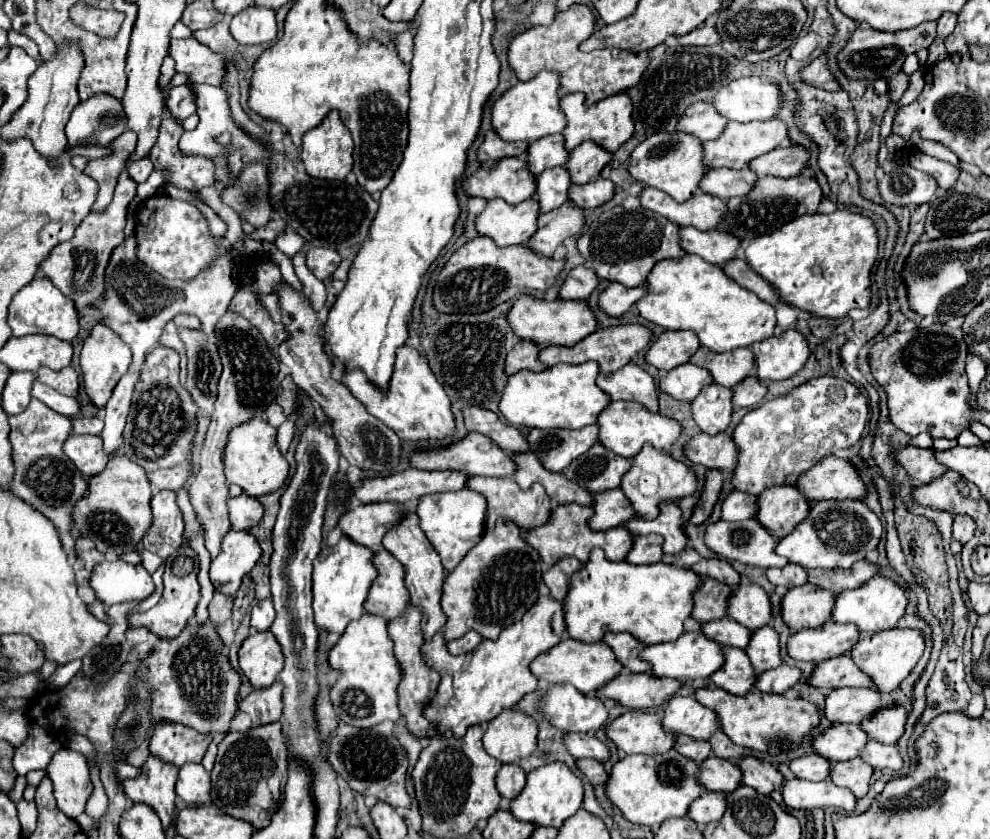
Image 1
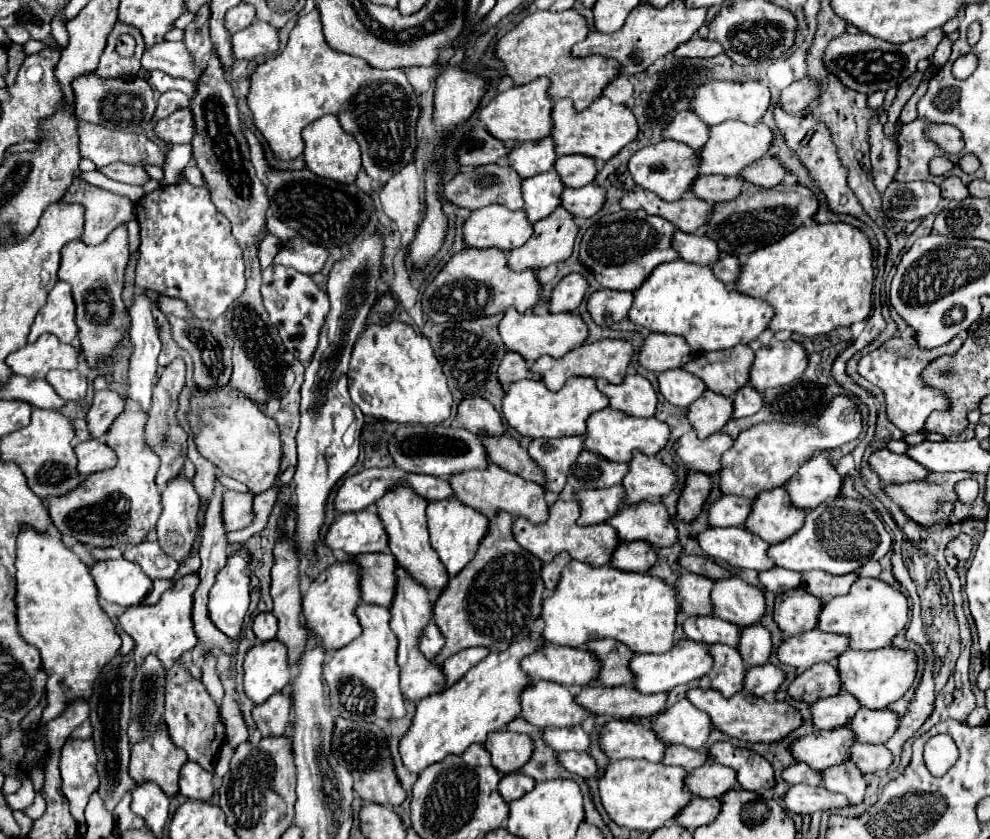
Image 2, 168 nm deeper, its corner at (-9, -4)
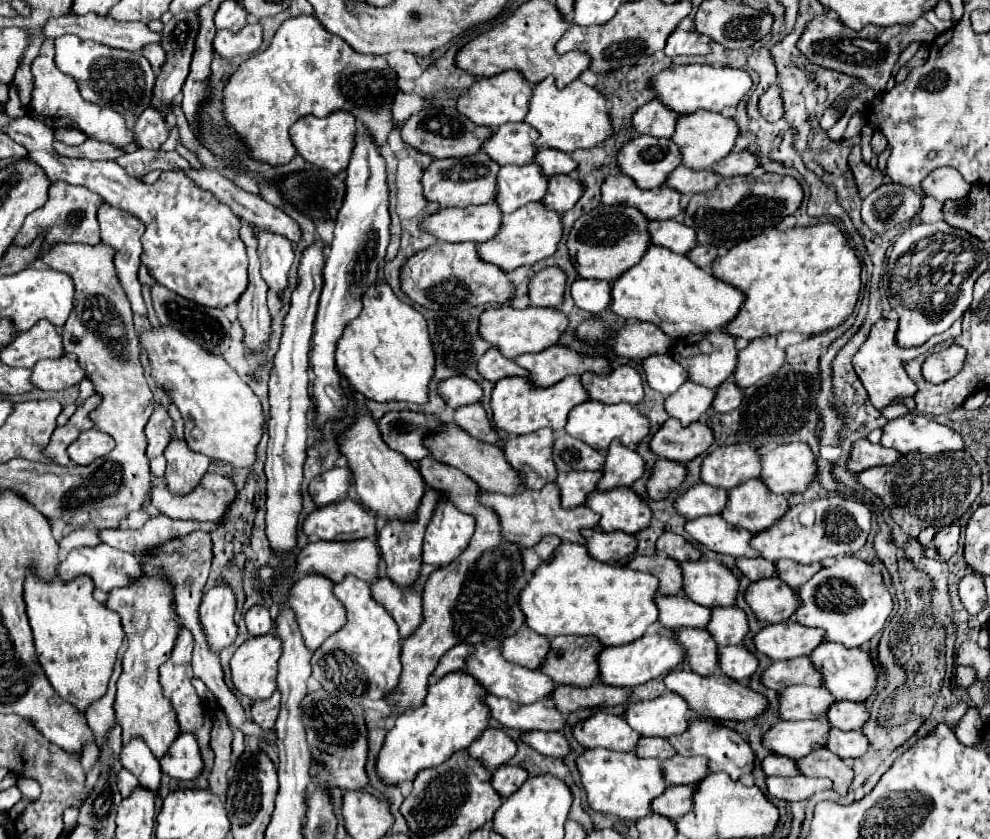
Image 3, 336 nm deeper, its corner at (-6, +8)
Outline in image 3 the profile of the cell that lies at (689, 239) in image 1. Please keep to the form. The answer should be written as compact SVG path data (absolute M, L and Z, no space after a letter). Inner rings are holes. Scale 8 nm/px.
M652 220L648 222L650 244L668 248L678 254L686 254L690 248L696 246L694 230L686 228L682 222L674 220Z

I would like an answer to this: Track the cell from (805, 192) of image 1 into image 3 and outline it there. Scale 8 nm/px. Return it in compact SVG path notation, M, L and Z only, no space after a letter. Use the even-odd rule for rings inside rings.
M782 176L778 182L760 182L748 178L722 178L718 186L708 194L694 194L684 208L684 226L696 230L698 244L710 244L716 248L732 248L734 244L758 236L766 228L774 228L782 218L794 214L802 202L800 184Z

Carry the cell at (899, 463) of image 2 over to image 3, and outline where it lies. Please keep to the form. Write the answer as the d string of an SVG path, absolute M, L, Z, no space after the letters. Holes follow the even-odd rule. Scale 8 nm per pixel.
M866 438L856 440L850 448L850 456L846 460L846 468L850 472L862 472L872 466L882 466L882 464L894 464L900 458L900 452L894 452L890 448L882 448L880 444L872 444Z

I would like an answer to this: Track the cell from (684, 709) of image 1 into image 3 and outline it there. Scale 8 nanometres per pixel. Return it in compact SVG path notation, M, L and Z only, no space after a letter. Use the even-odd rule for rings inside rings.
M674 692L628 704L624 718L640 736L682 734L688 728L688 704Z

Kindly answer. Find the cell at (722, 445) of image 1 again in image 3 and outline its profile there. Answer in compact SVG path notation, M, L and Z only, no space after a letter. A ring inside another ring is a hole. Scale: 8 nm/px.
M668 418L650 438L650 450L656 456L684 464L698 454L706 452L714 444L712 430L702 422L692 422L690 426L678 424L678 420Z

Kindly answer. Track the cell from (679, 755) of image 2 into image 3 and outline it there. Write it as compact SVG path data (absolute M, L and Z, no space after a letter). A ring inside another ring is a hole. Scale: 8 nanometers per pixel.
M640 738L634 752L640 758L656 758L656 760L670 758L666 754L674 754L676 756L676 750L668 744L666 738Z

